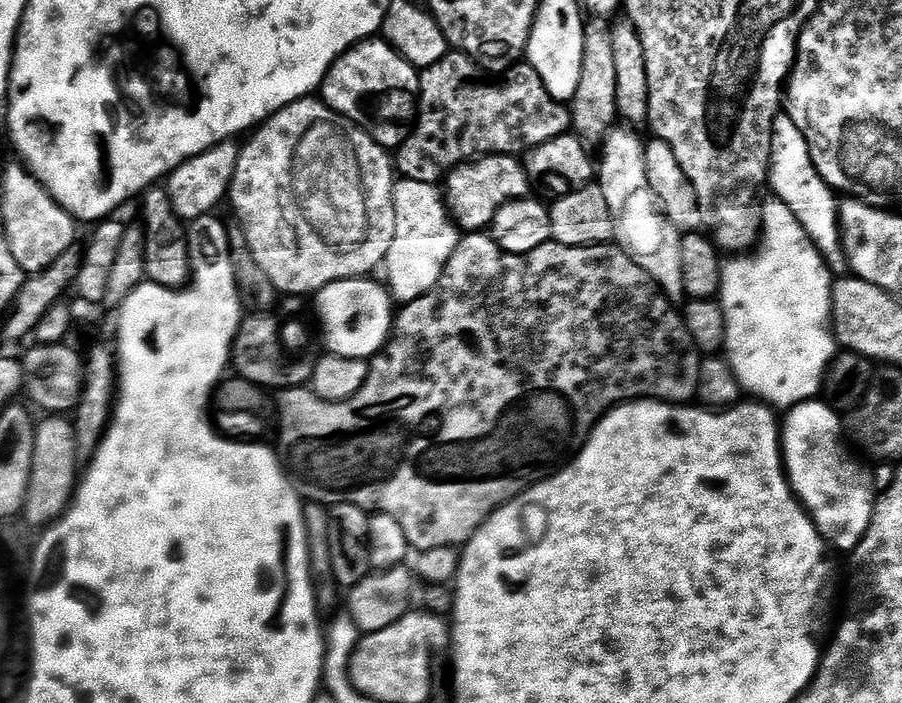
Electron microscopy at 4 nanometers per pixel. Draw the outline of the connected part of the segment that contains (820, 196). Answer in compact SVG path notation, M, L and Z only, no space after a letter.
M783 119L777 125L777 133L773 136L772 148L772 169L769 172L769 183L771 191L775 191L777 196L785 202L784 206L796 217L803 227L807 237L821 253L826 264L833 275L845 275L850 268L848 252L846 246L840 243L840 230L838 228L838 202L834 194L835 189L828 183L820 173L817 163L814 161L812 144L807 133L801 130L790 120Z

